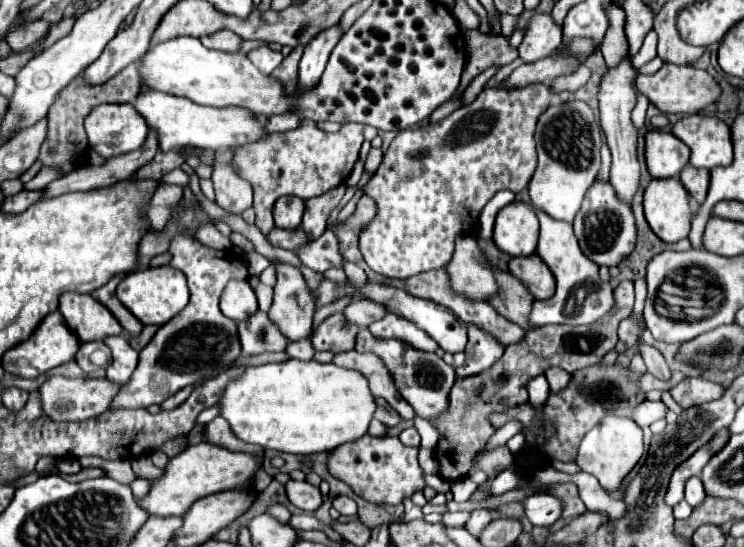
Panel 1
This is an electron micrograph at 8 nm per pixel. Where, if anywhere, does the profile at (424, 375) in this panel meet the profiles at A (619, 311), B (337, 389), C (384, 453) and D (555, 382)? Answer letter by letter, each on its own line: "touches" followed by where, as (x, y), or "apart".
A: touches (448, 401)
B: apart
C: apart
D: apart

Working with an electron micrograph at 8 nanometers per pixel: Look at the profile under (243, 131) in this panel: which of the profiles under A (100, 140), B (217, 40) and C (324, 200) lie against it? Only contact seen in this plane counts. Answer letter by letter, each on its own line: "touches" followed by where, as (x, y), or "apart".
A: touches (141, 115)
B: apart
C: apart

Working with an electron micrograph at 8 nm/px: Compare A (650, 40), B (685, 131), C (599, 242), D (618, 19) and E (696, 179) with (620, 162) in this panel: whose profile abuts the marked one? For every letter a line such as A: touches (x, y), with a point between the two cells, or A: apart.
A: touches (634, 64)
B: apart
C: touches (616, 193)
D: touches (620, 60)
E: apart

